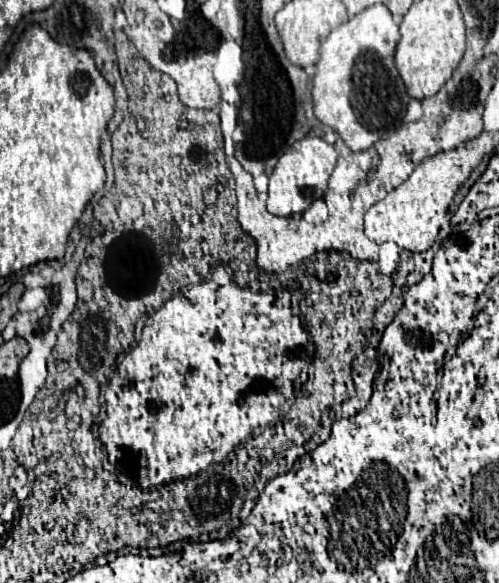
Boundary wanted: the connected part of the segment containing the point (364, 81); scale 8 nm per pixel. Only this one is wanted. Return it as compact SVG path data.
M384 3L368 5L366 11L346 21L342 27L334 29L320 47L320 61L316 63L312 99L314 99L314 115L328 127L332 127L342 141L354 151L366 151L376 141L386 139L398 131L404 123L406 107L408 107L408 93L402 83L402 77L394 65L394 49L400 39L398 25L392 19L392 13Z

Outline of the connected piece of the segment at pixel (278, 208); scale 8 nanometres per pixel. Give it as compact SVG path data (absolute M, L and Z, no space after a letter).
M308 135L296 141L276 163L274 173L270 175L270 189L268 189L268 211L276 217L290 217L294 213L304 213L314 201L320 199L328 187L328 179L334 171L338 153L332 145L324 139Z

